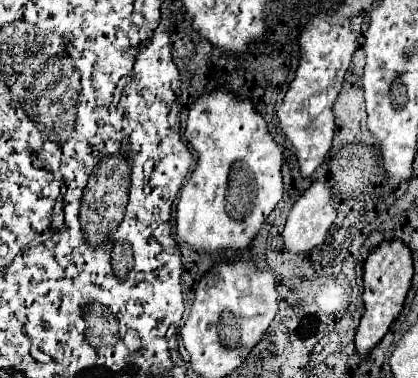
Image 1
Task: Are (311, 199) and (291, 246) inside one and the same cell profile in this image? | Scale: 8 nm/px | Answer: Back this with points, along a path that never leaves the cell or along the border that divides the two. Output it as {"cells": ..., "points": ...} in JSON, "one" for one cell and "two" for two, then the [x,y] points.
{"cells":"one","points":[[295,222]]}

